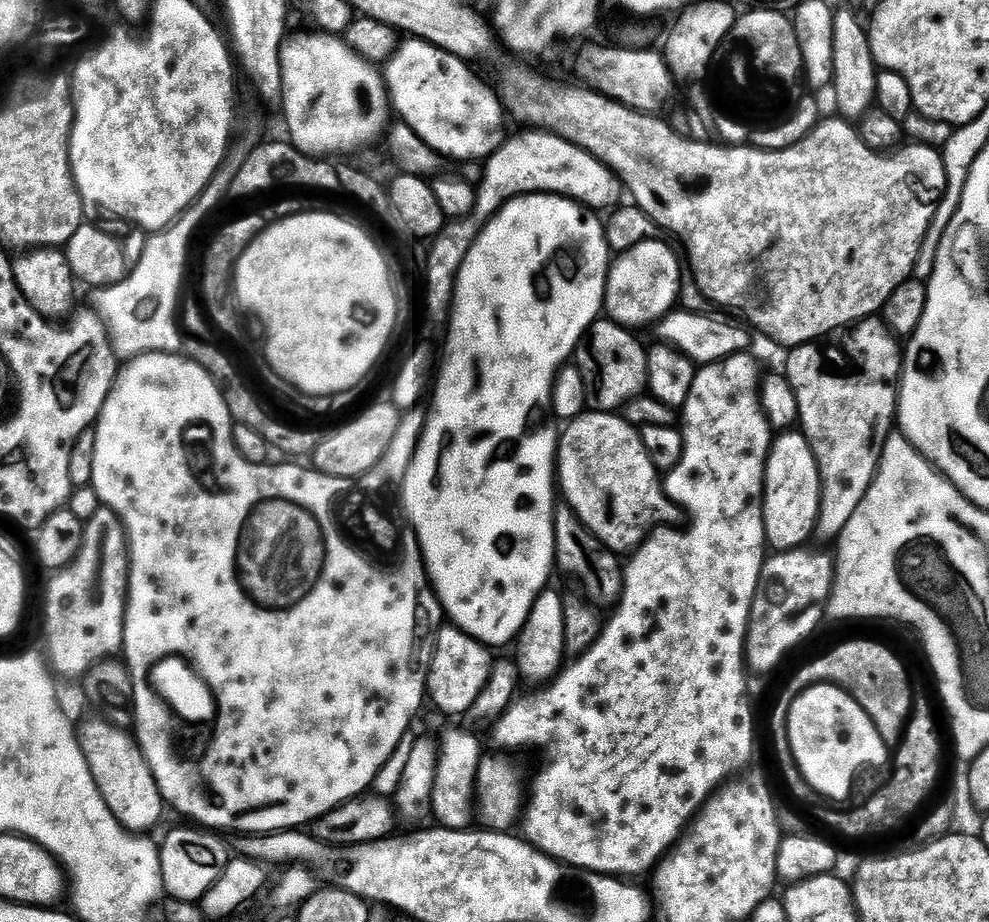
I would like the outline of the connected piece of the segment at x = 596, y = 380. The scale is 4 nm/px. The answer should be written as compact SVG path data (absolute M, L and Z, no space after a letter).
M601 318L588 327L574 353L574 367L586 386L586 402L593 412L616 412L623 409L648 386L648 353L629 329Z

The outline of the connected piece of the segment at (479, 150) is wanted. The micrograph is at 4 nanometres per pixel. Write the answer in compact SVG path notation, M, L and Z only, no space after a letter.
M424 40L405 41L382 72L395 115L397 112L399 119L441 157L483 162L493 156L506 139L506 113L497 89L483 84L472 73L473 65L469 61L459 60Z

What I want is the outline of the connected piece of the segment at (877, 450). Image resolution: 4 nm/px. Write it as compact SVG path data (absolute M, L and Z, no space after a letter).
M874 315L831 333L823 342L799 344L787 355L788 365L782 368L782 372L794 390L794 398L798 400L798 428L808 440L816 465L820 468L820 513L816 518L814 536L815 539L832 542L846 522L850 522L854 510L858 510L858 502L866 498L866 490L870 490L870 482L880 461L882 446L897 423L902 344L883 319Z

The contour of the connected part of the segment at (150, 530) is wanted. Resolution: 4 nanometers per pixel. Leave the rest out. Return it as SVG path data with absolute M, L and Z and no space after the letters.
M143 352L140 356L133 356L127 361L128 365L121 367L116 374L116 380L112 383L108 397L100 410L94 429L93 450L93 474L90 487L98 494L101 505L109 508L118 519L124 523L124 532L128 536L128 554L130 557L130 567L128 570L128 598L124 610L124 646L122 649L123 659L126 661L128 672L132 677L133 692L130 704L136 707L136 728L134 735L144 751L146 762L158 782L161 794L164 795L165 805L176 812L181 812L184 816L189 816L197 825L203 826L208 830L220 830L216 828L229 828L235 834L259 834L261 832L287 832L289 830L300 830L305 826L311 825L328 812L333 812L340 804L345 804L347 800L357 799L369 791L375 782L375 776L385 766L395 748L402 738L413 727L412 719L416 716L416 711L420 708L420 703L426 700L426 685L428 683L428 663L432 661L432 648L430 645L434 640L434 633L437 631L436 612L441 611L440 603L432 590L426 592L396 592L395 583L383 580L378 573L368 568L366 558L360 558L354 554L351 543L347 539L336 540L336 532L332 532L332 524L328 524L328 510L326 510L326 538L322 538L320 548L322 550L310 550L310 548L296 548L294 546L294 496L300 498L304 504L322 504L330 502L335 505L341 498L340 491L346 488L346 481L337 476L327 476L317 472L315 467L308 466L303 468L300 462L284 462L288 464L251 464L242 453L236 452L236 444L232 441L232 428L234 421L230 410L226 410L226 402L218 390L218 386L206 374L202 366L195 364L183 354L175 352Z

